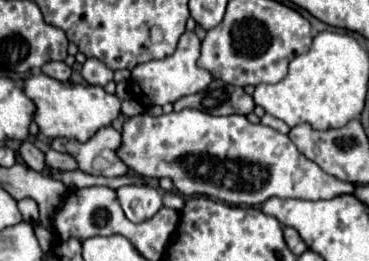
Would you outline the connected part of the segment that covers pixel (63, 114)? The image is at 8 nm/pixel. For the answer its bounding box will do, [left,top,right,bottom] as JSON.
[25,74,129,142]

